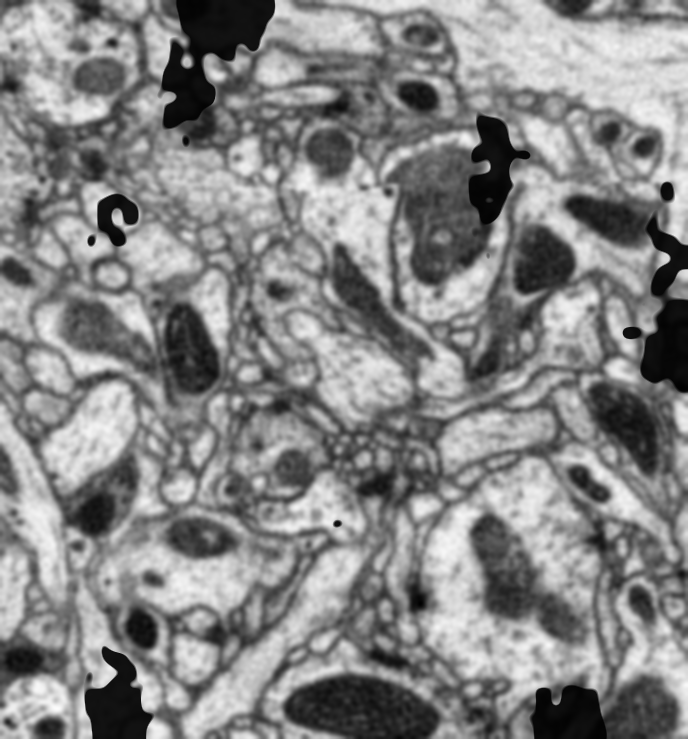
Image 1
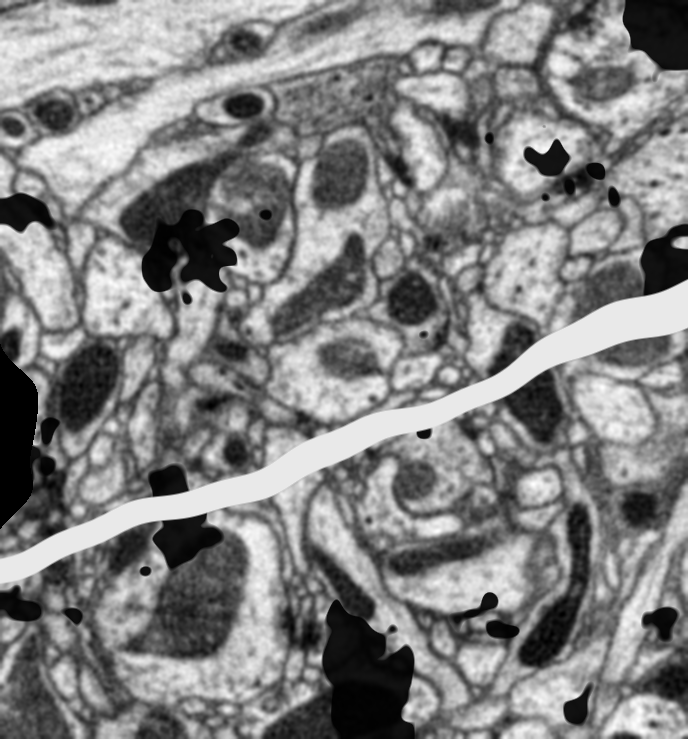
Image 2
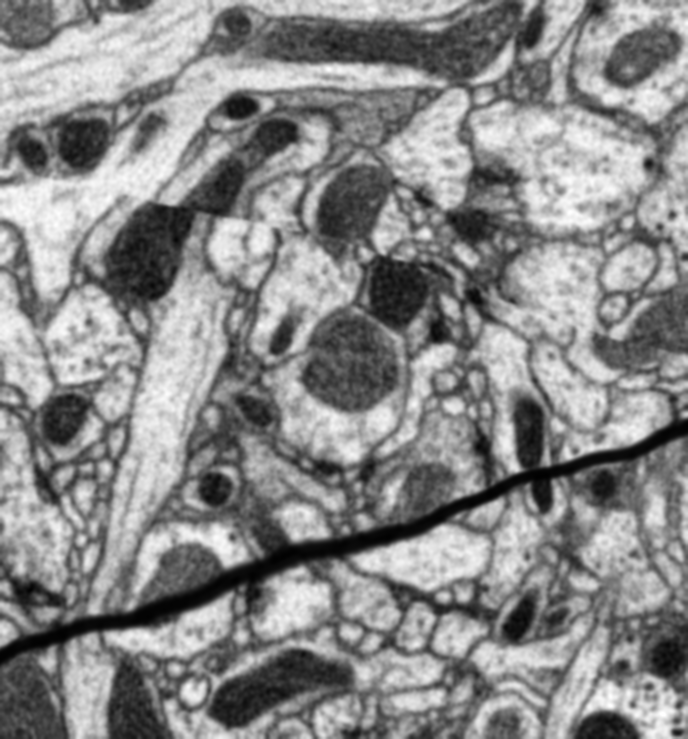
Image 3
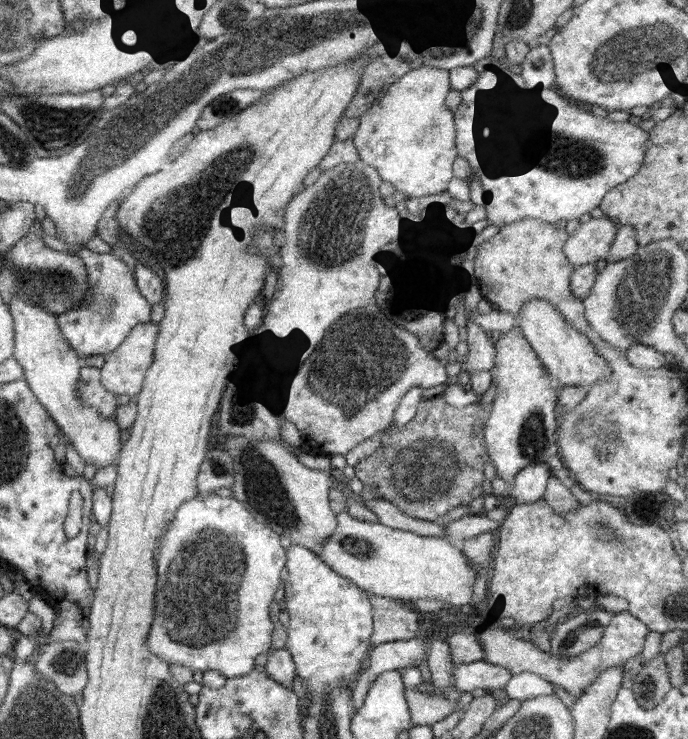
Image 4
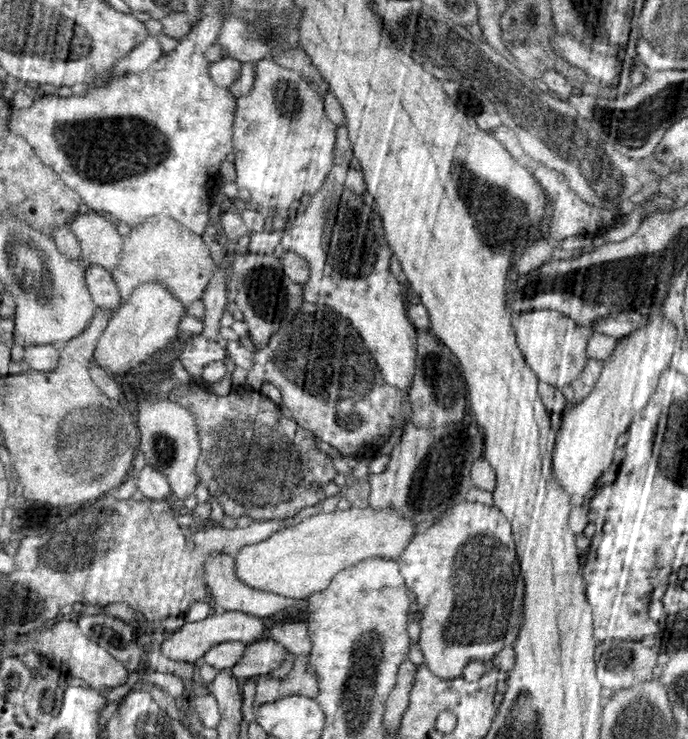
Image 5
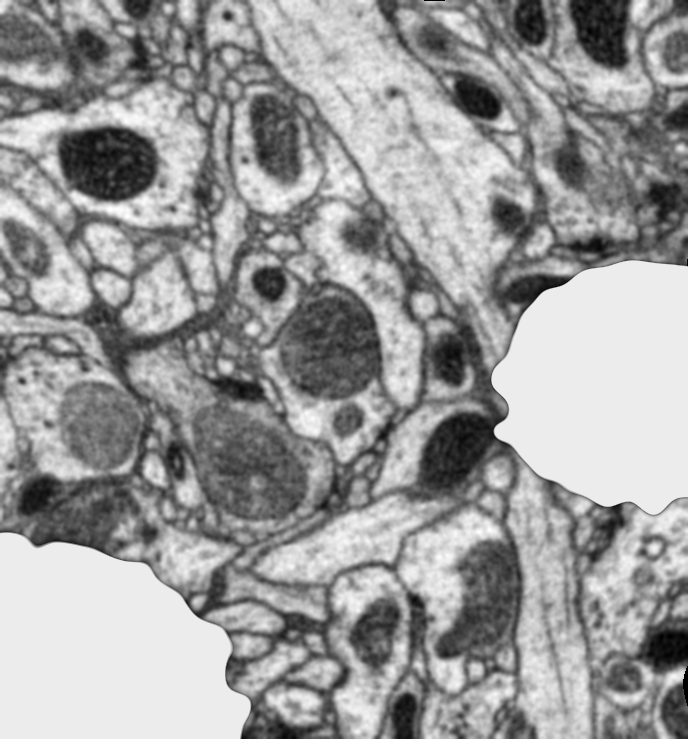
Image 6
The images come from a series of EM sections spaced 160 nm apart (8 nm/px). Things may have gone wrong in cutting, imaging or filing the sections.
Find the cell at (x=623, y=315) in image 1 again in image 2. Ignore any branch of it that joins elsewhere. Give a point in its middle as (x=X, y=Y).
(x=447, y=9)

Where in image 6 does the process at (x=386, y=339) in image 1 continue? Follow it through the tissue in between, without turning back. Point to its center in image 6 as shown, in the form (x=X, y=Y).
(x=356, y=249)

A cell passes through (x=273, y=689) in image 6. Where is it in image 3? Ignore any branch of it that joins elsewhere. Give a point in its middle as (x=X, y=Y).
(x=333, y=721)

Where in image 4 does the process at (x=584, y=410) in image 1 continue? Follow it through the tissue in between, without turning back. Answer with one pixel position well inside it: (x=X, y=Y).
(x=123, y=371)

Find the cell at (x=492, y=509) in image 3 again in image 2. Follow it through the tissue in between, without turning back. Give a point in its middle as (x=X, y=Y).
(x=536, y=520)

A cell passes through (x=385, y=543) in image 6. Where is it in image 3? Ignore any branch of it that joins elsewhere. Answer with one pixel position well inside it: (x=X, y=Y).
(x=432, y=555)

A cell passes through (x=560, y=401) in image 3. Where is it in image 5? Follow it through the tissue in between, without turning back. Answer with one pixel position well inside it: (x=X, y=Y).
(x=146, y=324)

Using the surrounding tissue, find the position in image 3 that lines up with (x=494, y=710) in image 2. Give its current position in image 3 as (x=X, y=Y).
(x=473, y=689)

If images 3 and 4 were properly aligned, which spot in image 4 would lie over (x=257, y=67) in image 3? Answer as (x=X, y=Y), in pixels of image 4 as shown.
(x=255, y=64)

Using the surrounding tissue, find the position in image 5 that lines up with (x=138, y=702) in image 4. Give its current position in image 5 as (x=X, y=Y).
(x=544, y=695)

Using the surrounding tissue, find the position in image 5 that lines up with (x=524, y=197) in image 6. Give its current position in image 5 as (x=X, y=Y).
(x=515, y=196)

